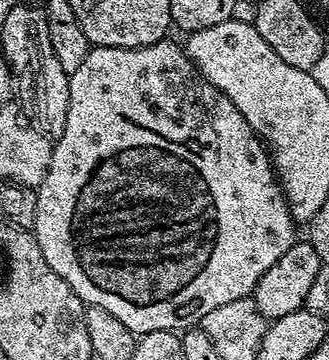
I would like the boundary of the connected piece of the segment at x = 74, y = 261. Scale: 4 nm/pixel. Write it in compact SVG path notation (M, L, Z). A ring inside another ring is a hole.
M163 39L148 47L136 47L135 49L104 47L103 45L90 48L88 55L84 55L84 63L80 63L80 67L76 67L76 71L70 74L68 119L64 127L64 135L59 141L53 142L54 150L52 151L52 163L48 167L48 175L44 179L44 183L39 185L36 190L38 202L36 203L35 223L32 232L38 241L40 251L44 251L44 259L48 259L48 267L52 267L52 271L56 271L56 275L60 275L60 279L64 279L64 283L68 283L68 287L72 287L72 291L76 291L76 295L83 303L104 307L104 311L116 315L116 319L120 319L120 323L124 323L124 327L131 329L135 335L160 331L161 329L185 331L202 322L204 315L208 315L208 311L216 311L216 307L224 307L224 303L232 303L241 297L250 297L258 285L258 280L264 275L264 271L268 271L268 267L272 267L272 263L276 263L280 259L280 255L284 255L284 251L288 251L288 247L293 245L296 240L296 234L294 234L296 222L290 216L290 206L286 203L286 197L282 193L282 187L274 172L272 158L262 138L248 123L248 119L244 119L244 115L240 115L240 111L236 111L236 103L232 103L232 99L228 99L228 95L224 95L212 83L208 83L208 79L202 77L202 72L192 63L185 48L179 42L177 45L176 42L170 40Z

